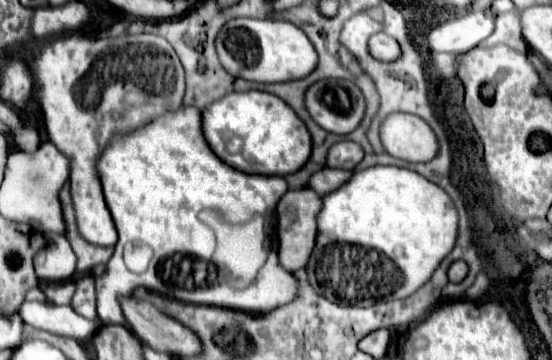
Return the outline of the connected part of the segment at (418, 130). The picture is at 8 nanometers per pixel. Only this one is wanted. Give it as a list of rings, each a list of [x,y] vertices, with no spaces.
[[[393,112],[381,122],[381,144],[387,154],[407,162],[427,162],[437,154],[437,138],[429,124],[407,112]]]

